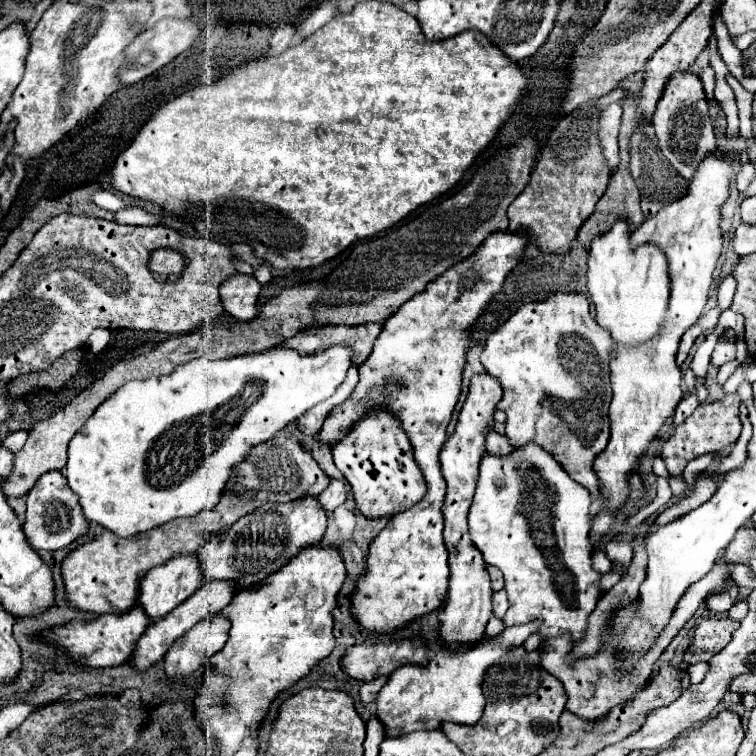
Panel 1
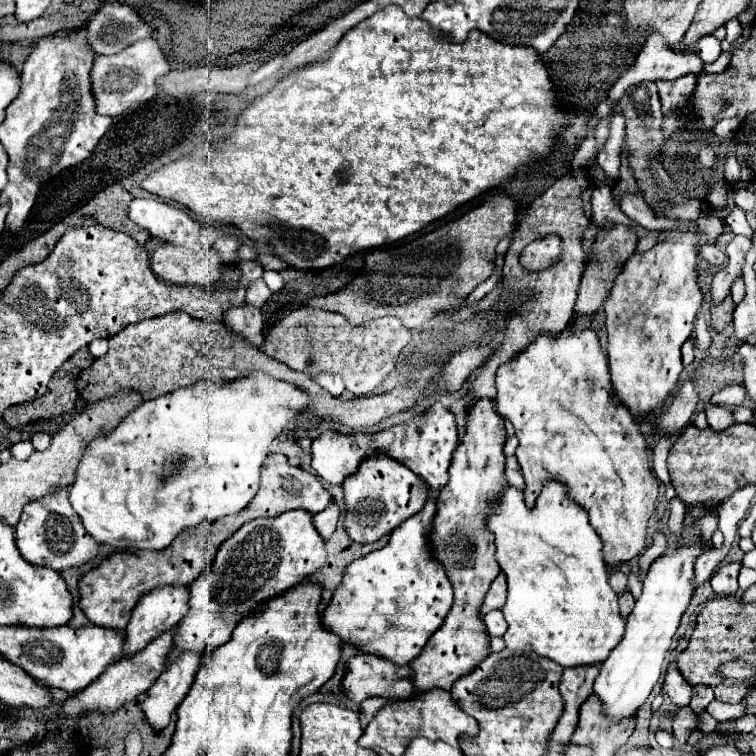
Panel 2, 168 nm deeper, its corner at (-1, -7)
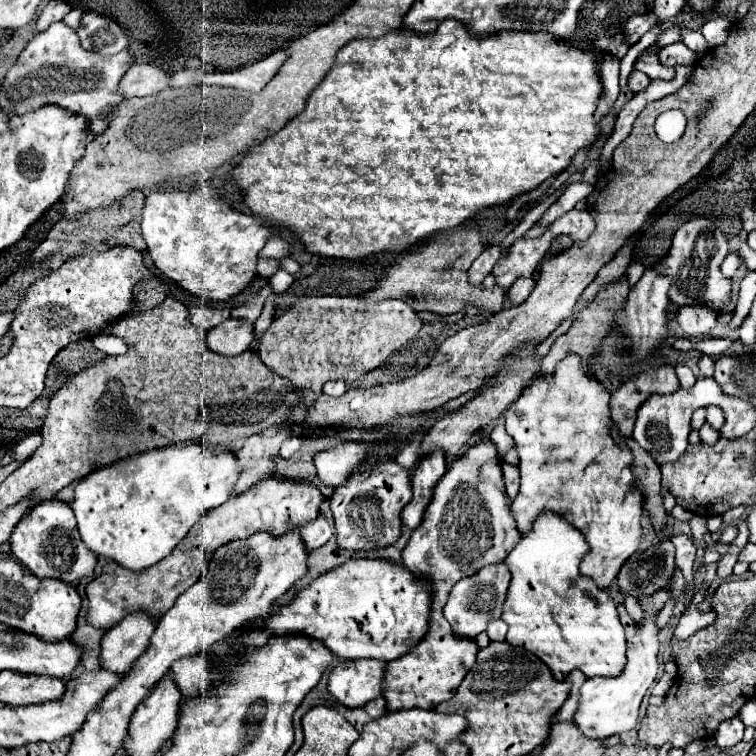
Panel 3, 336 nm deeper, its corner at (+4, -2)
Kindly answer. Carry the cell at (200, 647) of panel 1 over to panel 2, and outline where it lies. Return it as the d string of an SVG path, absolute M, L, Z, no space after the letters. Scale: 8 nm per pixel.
M191 651L181 653L181 657L169 663L165 671L157 677L153 687L147 691L149 697L143 701L143 713L153 731L159 733L169 725L173 711L185 699L189 687L195 681L195 673L201 665L201 659L201 655Z

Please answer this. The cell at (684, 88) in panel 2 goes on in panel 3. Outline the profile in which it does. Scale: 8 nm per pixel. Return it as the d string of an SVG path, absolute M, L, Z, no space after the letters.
M642 52L640 58L636 60L636 66L634 68L640 70L640 72L644 72L644 74L648 74L652 80L660 78L663 81L670 81L674 80L674 76L676 76L674 68L664 68L660 64L656 52Z

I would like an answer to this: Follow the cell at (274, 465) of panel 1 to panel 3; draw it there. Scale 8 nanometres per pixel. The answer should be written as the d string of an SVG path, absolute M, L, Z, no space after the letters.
M274 474L272 478L264 478L264 482L258 482L258 486L252 486L246 492L230 498L216 510L208 510L208 514L204 514L196 522L196 526L192 526L192 530L176 546L176 550L172 550L170 556L150 566L148 570L128 570L128 576L104 572L98 578L94 578L86 586L86 596L90 602L86 614L88 624L94 628L108 630L116 626L118 620L122 620L126 614L142 608L152 610L152 614L156 616L162 616L174 604L174 600L204 574L218 546L232 542L236 538L248 538L250 534L256 534L260 530L266 530L270 534L284 534L296 526L300 528L308 520L318 516L320 504L320 490L306 480L292 480L278 474Z

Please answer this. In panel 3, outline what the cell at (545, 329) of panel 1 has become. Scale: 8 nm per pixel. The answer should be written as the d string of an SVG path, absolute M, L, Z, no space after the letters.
M568 354L558 362L552 374L536 376L532 384L522 390L520 398L504 412L504 424L508 434L514 438L520 456L520 492L512 502L512 516L518 524L518 530L530 530L532 520L542 510L552 510L566 516L570 524L580 528L590 544L590 554L580 564L580 572L590 576L600 588L610 586L622 564L638 550L642 538L640 520L644 514L642 490L636 488L632 474L632 450L626 446L626 442L618 444L610 434L614 428L610 418L610 392L594 374L584 370L578 354Z

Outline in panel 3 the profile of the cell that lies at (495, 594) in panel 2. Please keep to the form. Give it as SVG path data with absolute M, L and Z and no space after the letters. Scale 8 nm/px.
M490 564L478 570L476 574L462 578L450 592L450 598L444 606L444 616L452 624L454 634L464 638L474 638L486 630L486 624L494 618L500 618L506 590L510 584L510 572L506 564Z

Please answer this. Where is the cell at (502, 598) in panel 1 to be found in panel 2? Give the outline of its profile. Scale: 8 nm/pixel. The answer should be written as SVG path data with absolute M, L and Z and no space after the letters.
M491 611L489 615L485 615L485 627L489 637L503 637L507 631L507 623L503 619L501 611Z

